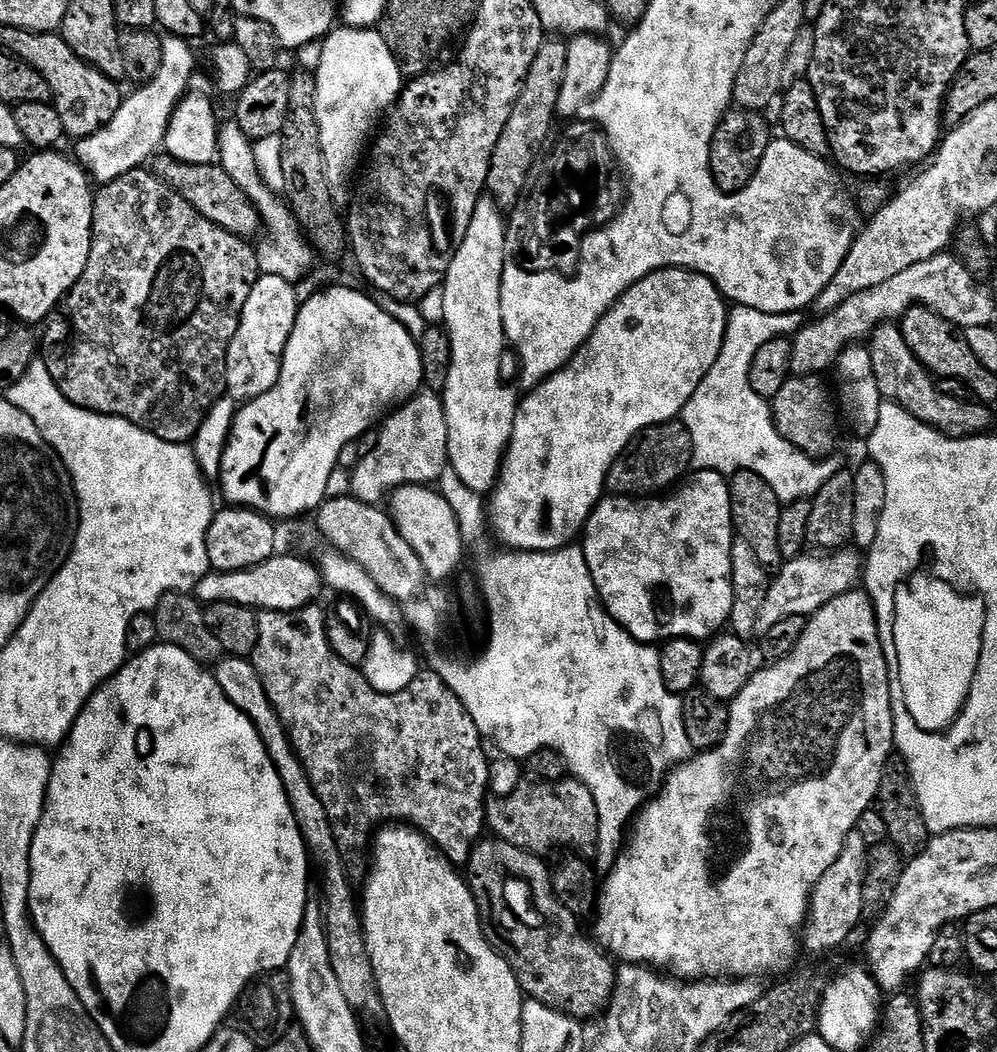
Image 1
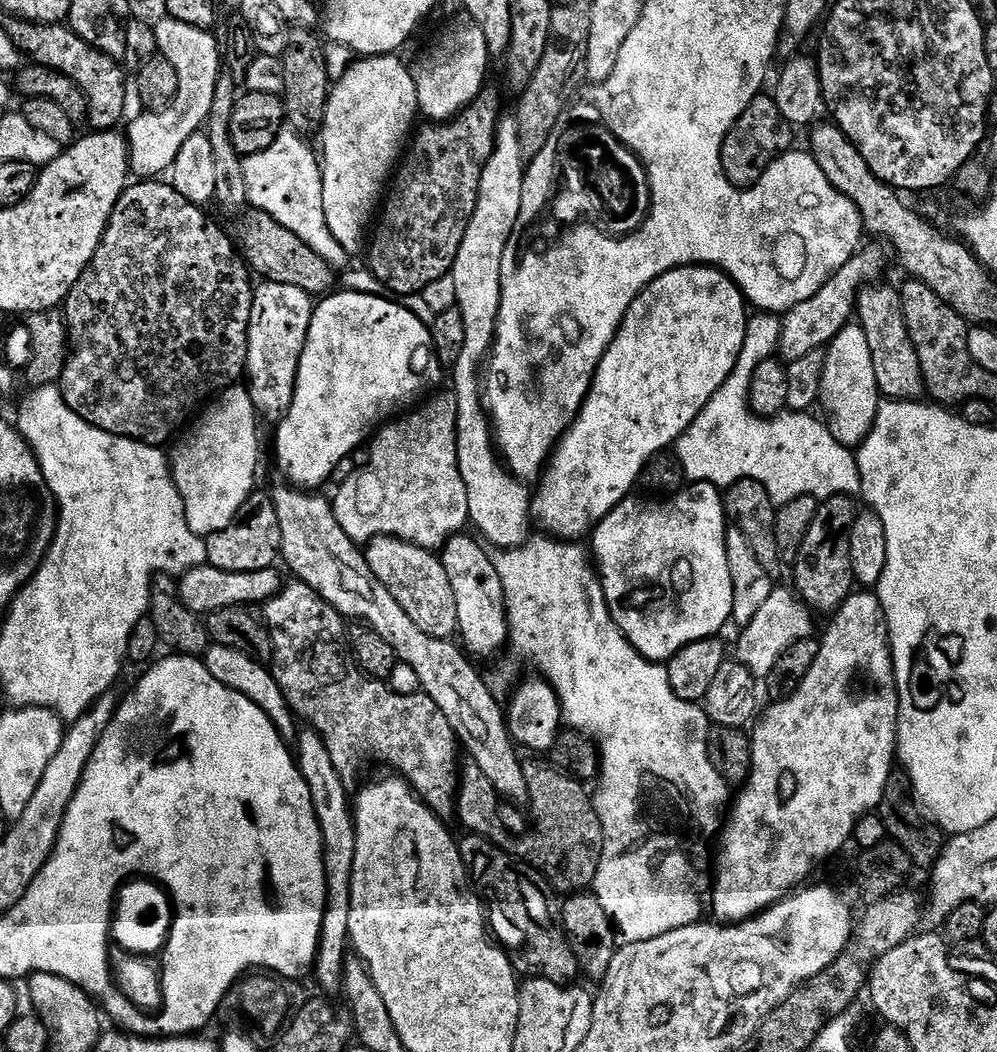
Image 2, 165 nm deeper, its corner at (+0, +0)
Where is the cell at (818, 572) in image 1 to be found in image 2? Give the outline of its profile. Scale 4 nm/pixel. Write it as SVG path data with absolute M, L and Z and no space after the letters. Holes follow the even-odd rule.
M775 587L766 602L759 608L758 614L754 614L747 621L744 633L736 644L735 659L745 664L757 678L765 678L774 670L783 652L794 646L796 642L813 635L812 619L814 613L805 605L804 601L796 596L791 589Z

